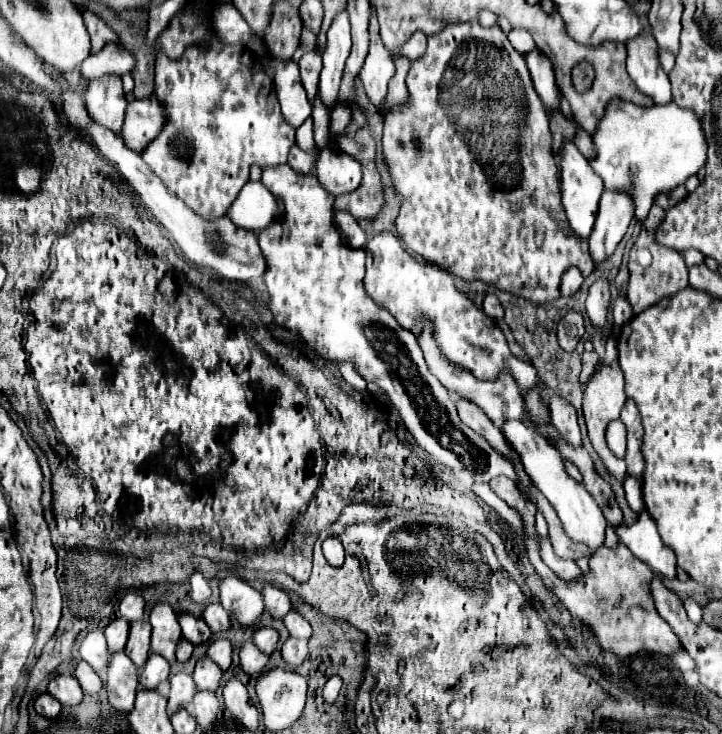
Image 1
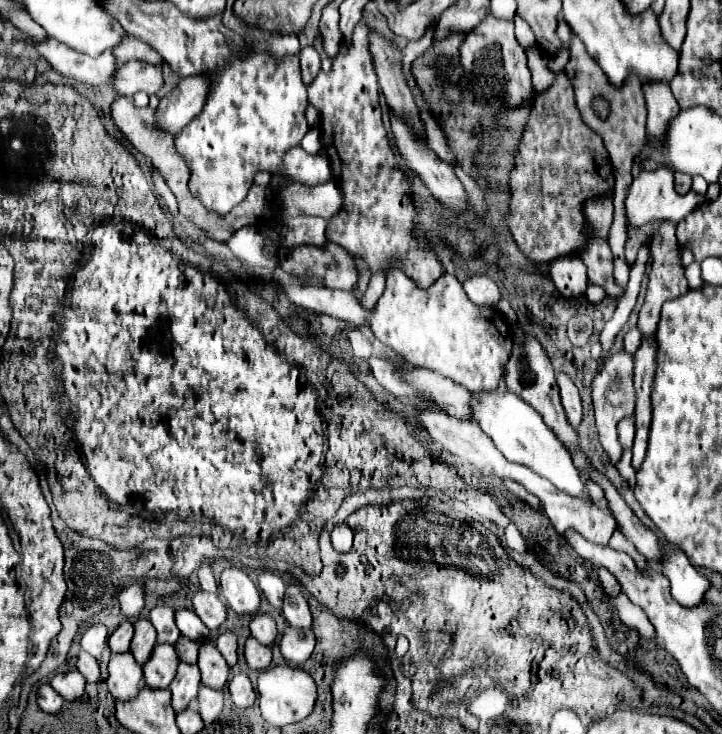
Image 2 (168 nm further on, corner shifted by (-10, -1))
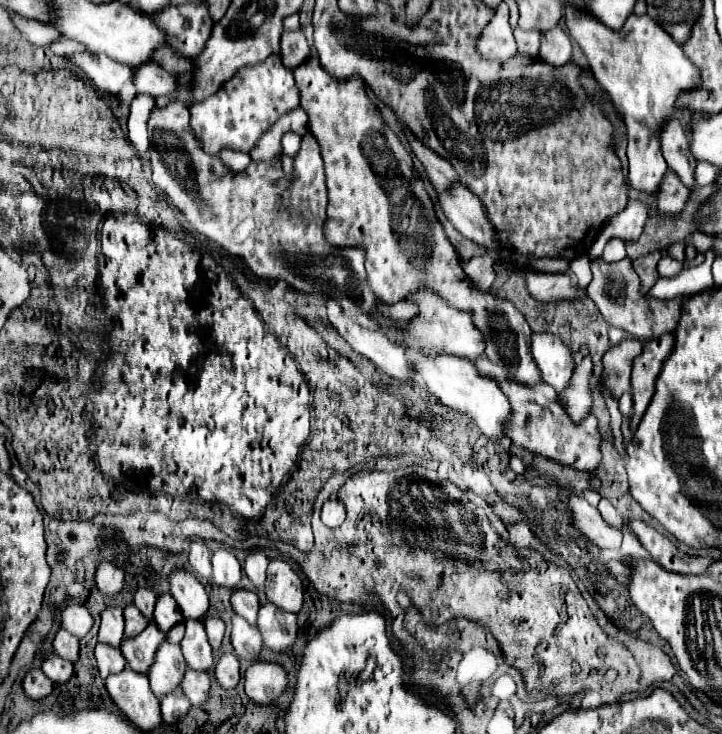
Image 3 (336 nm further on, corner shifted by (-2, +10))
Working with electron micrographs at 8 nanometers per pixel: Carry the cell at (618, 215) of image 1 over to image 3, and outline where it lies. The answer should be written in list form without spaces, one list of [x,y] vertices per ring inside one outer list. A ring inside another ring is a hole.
[[[571,9],[565,11],[565,23],[571,39],[577,41],[587,55],[595,79],[605,87],[617,113],[625,121],[631,187],[641,193],[653,193],[667,171],[661,143],[657,139],[659,127],[671,117],[681,117],[685,133],[691,131],[689,123],[693,111],[687,107],[681,109],[677,105],[677,97],[685,89],[699,87],[701,75],[697,67],[683,53],[683,47],[649,15],[631,15],[625,21],[625,29],[619,33],[599,25],[599,21],[587,17],[587,13],[571,13]]]

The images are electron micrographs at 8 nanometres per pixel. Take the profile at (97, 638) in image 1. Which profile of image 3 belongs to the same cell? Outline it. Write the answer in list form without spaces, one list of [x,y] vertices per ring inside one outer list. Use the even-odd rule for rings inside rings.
[[[67,603],[65,609],[61,611],[61,627],[81,639],[81,637],[85,637],[91,631],[93,617],[89,615],[85,605]]]

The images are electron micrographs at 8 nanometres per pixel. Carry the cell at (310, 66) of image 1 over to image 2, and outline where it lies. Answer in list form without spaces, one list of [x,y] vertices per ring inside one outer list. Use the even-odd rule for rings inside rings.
[[[303,48],[299,58],[301,58],[303,82],[305,82],[305,86],[309,86],[311,80],[315,80],[315,76],[321,72],[321,58],[315,48]]]

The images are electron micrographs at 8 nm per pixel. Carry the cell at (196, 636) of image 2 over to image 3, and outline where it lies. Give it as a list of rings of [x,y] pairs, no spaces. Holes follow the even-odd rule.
[[[169,593],[159,595],[157,603],[155,603],[155,613],[153,613],[153,623],[157,625],[157,629],[167,633],[167,629],[171,629],[171,625],[175,625],[179,621],[183,621],[183,615],[179,613],[175,599]]]

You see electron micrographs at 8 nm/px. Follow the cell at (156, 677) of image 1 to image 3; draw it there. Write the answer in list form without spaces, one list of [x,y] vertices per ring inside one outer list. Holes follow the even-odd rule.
[[[149,623],[149,627],[139,635],[125,637],[121,641],[121,653],[125,655],[133,671],[147,673],[147,665],[151,665],[155,657],[155,649],[163,639],[165,639],[165,633],[159,633],[159,629],[155,629],[155,623]]]

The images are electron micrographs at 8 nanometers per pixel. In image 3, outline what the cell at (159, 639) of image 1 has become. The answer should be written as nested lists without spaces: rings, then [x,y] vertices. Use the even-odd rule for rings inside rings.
[[[147,585],[137,587],[137,591],[135,591],[135,595],[133,595],[133,605],[135,605],[147,619],[151,619],[155,601],[157,601],[157,595],[155,595]]]

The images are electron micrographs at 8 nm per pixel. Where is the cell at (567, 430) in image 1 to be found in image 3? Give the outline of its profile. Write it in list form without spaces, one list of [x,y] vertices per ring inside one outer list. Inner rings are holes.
[[[551,333],[531,335],[531,355],[541,371],[541,379],[551,385],[558,395],[566,389],[575,367],[573,353],[569,359],[565,353],[571,353],[571,349],[561,337]]]

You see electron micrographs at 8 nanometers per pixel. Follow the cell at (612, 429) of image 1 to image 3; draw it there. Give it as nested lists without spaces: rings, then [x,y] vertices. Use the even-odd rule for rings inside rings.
[[[623,393],[623,395],[619,397],[619,411],[623,413],[623,419],[629,421],[631,411],[633,411],[633,397],[631,397],[631,393]]]

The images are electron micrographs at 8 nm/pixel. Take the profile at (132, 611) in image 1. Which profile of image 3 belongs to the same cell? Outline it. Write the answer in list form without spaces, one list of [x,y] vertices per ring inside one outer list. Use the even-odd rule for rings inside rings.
[[[101,561],[95,571],[95,585],[101,593],[115,595],[123,589],[123,571],[109,561]]]

